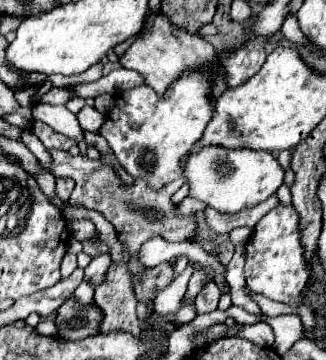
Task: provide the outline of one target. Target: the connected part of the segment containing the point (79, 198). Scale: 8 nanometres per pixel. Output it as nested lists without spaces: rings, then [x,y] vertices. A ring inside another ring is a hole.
[[[49,151],[49,153],[53,155],[51,173],[55,177],[71,177],[77,183],[71,193],[71,205],[83,205],[87,209],[95,209],[103,213],[113,223],[113,227],[121,233],[121,239],[129,245],[131,255],[137,255],[141,243],[149,241],[155,235],[161,235],[167,241],[193,239],[193,229],[195,229],[193,217],[175,215],[175,207],[171,205],[171,195],[181,187],[183,177],[159,191],[151,191],[141,179],[137,179],[131,187],[123,187],[123,183],[115,175],[115,169],[103,165],[101,161],[91,161],[83,155],[73,157],[67,151]]]

